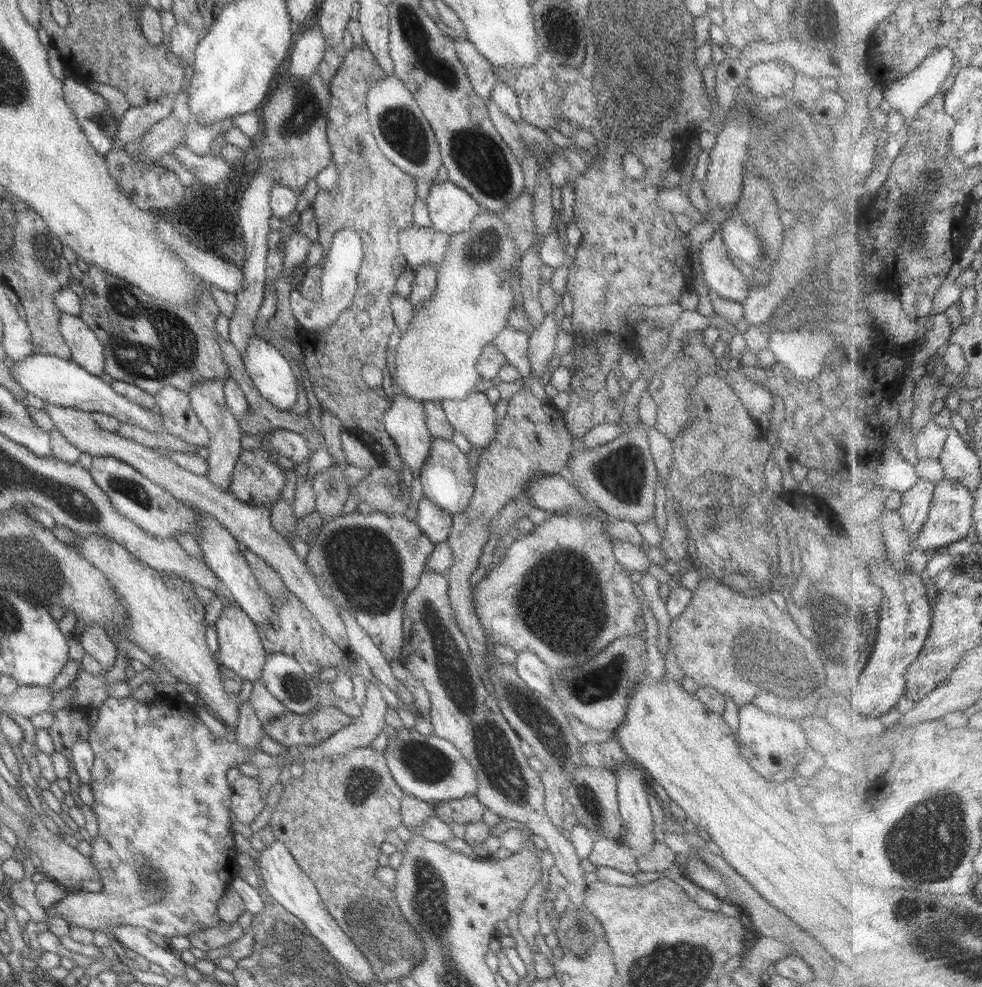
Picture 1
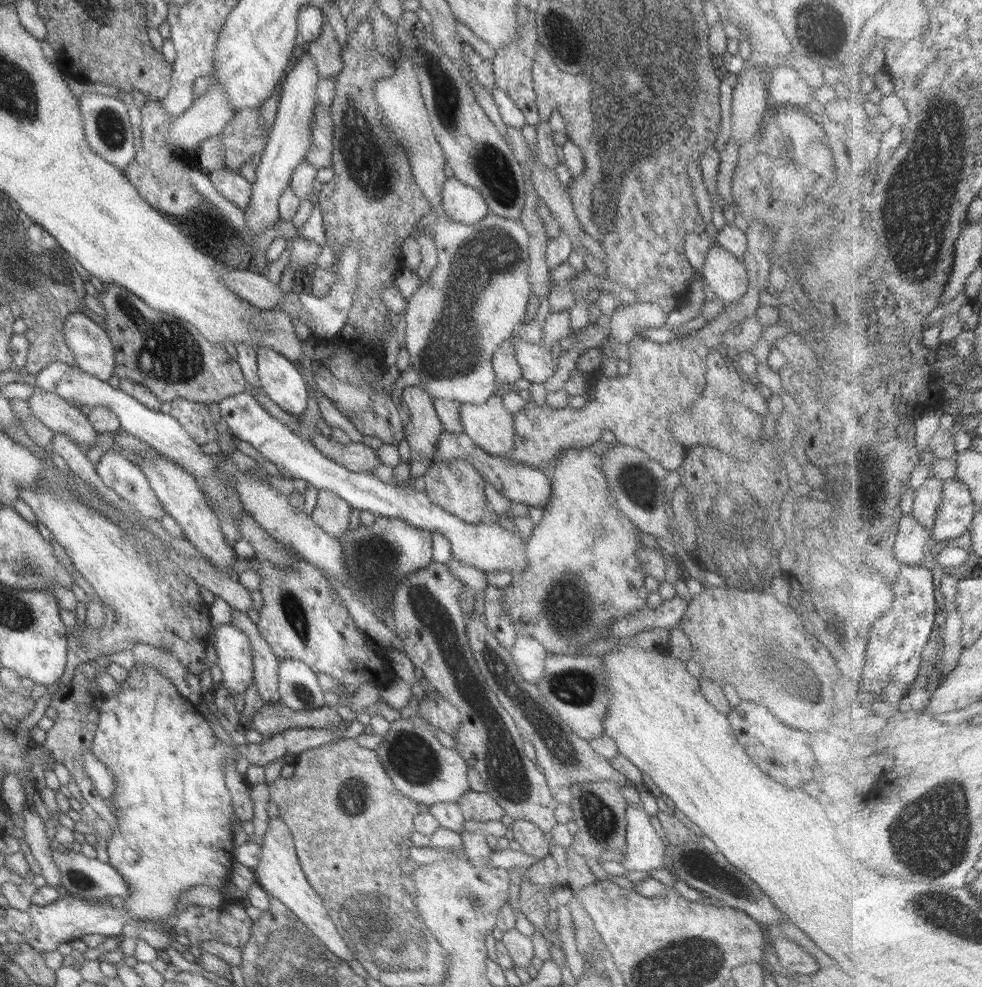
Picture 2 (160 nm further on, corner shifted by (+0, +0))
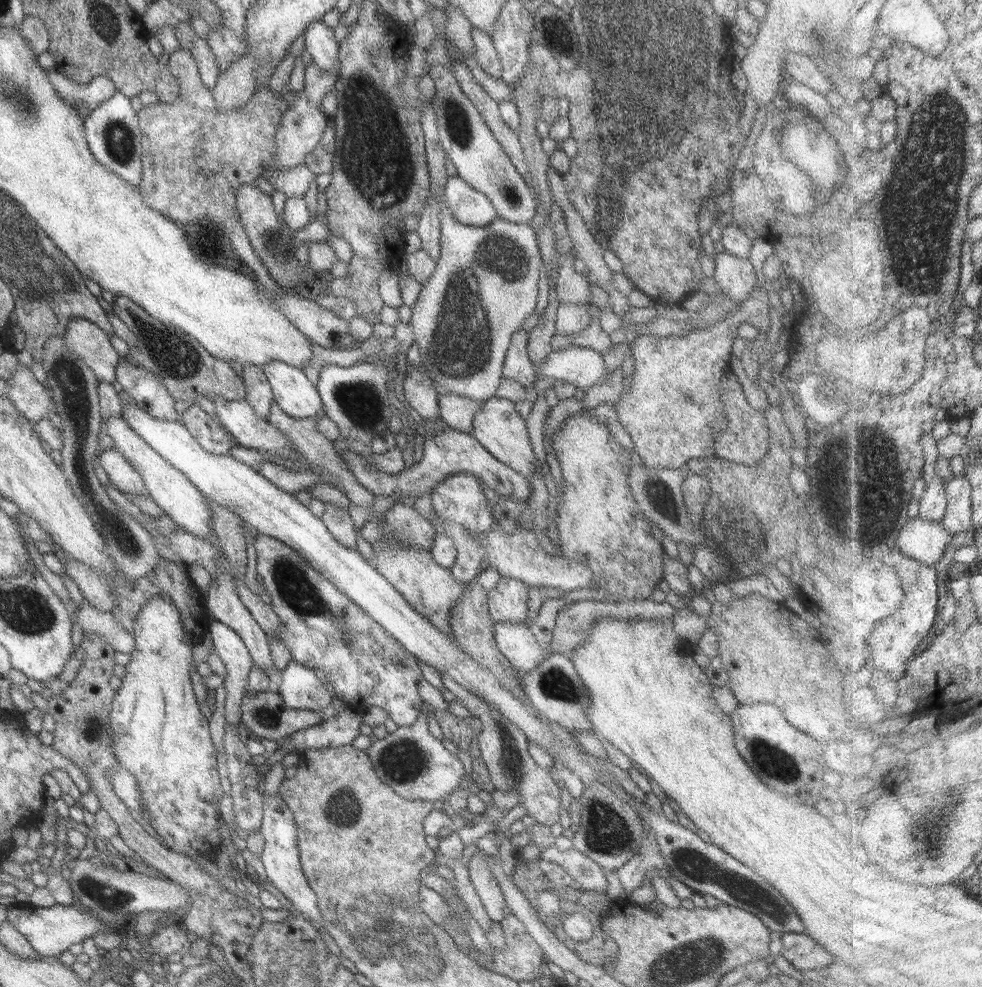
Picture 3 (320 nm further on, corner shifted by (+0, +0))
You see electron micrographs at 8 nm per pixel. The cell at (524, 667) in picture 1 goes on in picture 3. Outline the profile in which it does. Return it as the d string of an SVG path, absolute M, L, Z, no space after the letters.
M495 623L492 627L493 642L497 650L505 657L509 666L519 674L531 670L537 663L540 663L549 655L547 652L551 653L550 643L546 650L542 649L524 623Z

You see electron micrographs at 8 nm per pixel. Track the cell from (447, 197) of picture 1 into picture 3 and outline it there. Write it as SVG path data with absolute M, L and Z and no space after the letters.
M457 175L446 180L442 200L452 217L461 225L485 226L498 218L490 200L484 194L473 190L473 187Z

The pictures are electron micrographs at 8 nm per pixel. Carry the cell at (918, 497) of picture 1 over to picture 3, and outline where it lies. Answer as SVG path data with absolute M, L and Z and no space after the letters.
M938 475L926 484L925 491L919 500L919 515L925 520L941 523L946 517L948 498L946 481Z

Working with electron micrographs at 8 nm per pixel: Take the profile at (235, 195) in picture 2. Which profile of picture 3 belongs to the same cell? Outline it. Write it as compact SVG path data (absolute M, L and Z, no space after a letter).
M242 184L233 192L233 200L233 208L237 211L239 222L248 236L249 244L259 261L263 263L269 277L279 284L279 287L295 289L299 280L305 280L306 265L301 266L297 263L294 255L296 245L292 237L293 232L286 227L282 217L277 216L272 207L270 196L259 191L257 187Z

